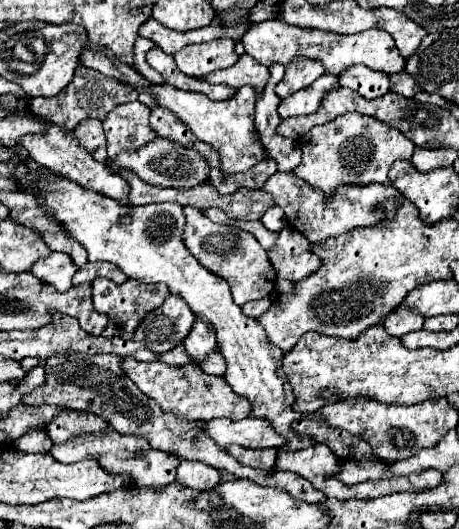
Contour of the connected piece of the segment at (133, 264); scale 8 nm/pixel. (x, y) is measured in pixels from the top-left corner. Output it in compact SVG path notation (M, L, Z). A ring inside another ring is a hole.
M50 175L46 179L46 185L44 185L42 191L36 191L36 197L40 199L42 205L46 205L48 211L52 211L54 219L58 223L62 223L70 231L70 235L76 237L86 247L88 261L114 263L132 279L140 279L144 283L166 283L172 293L180 293L182 299L188 303L188 307L194 311L194 315L200 315L200 319L204 319L208 325L214 327L216 337L218 337L218 345L220 345L220 353L224 355L226 365L228 365L224 379L234 389L234 393L238 393L238 395L242 395L244 399L250 401L250 405L252 405L250 417L268 419L270 425L274 427L274 431L286 439L284 447L276 447L276 451L308 447L308 441L312 441L312 439L308 439L308 435L296 435L296 431L292 431L292 423L296 419L300 419L300 413L292 411L294 395L292 395L292 389L288 385L286 373L282 371L282 355L284 353L268 341L264 327L260 327L260 323L256 323L256 319L242 315L242 309L236 303L232 303L228 283L220 281L218 275L212 275L208 269L200 267L200 263L196 263L196 259L190 255L190 251L188 251L188 247L184 245L184 239L182 239L184 227L186 227L182 205L178 205L178 203L152 203L152 205L142 205L142 207L126 207L126 205L120 205L120 203L108 199L106 195L96 195L96 191L88 191L88 189L68 181L68 179L54 177L54 175ZM124 215L130 215L130 219L132 219L128 229L118 227L118 219L124 217Z

